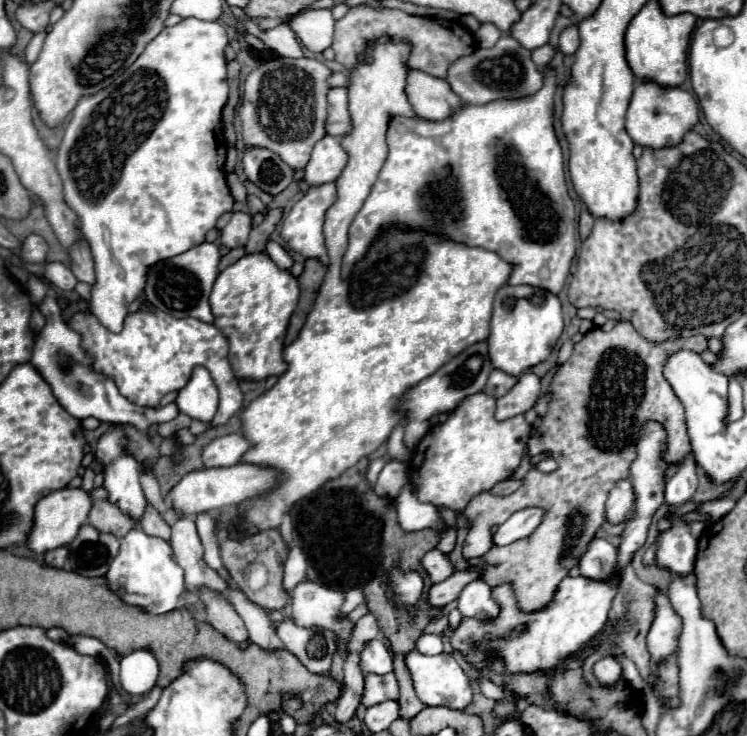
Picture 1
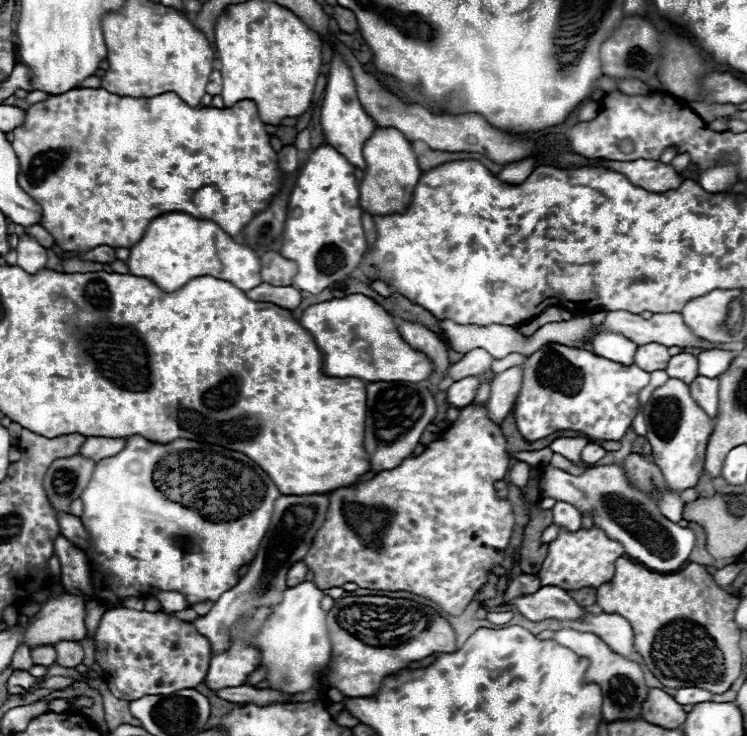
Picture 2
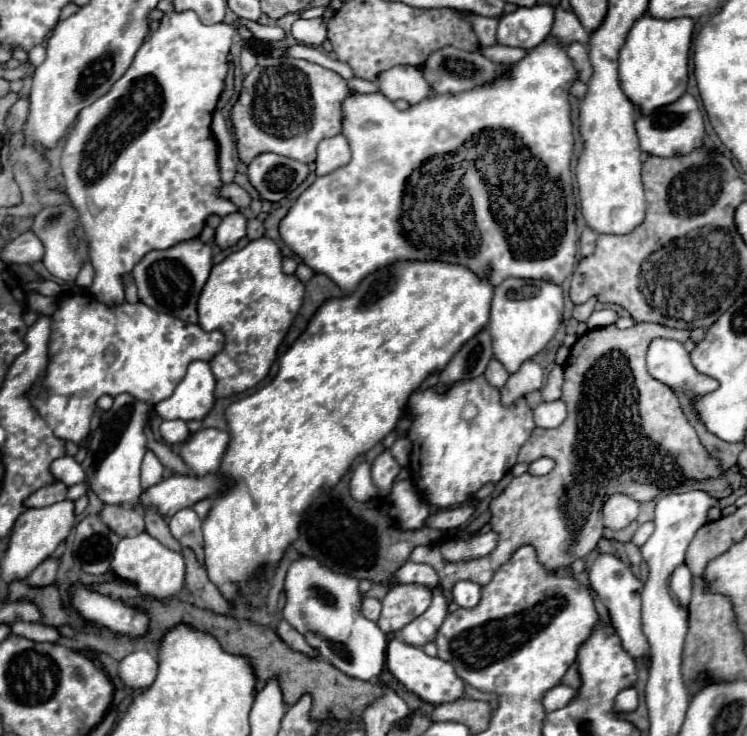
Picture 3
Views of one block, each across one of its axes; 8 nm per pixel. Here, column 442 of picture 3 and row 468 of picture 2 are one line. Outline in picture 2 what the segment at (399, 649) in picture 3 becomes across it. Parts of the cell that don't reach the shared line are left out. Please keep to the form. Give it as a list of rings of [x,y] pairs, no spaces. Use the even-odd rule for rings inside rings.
[[[670,378],[664,386],[652,392],[650,400],[642,406],[642,410],[648,428],[646,438],[652,446],[652,458],[662,470],[666,484],[672,490],[696,486],[704,470],[706,446],[714,430],[714,420],[690,396],[690,386],[678,378]]]

